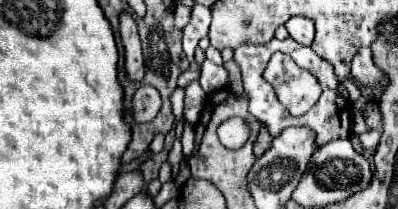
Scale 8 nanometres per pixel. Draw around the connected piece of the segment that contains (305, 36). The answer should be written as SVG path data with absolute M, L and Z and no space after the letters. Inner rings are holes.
M295 16L291 18L287 24L285 24L289 36L293 40L297 40L299 44L305 44L309 46L311 40L313 40L313 34L315 34L315 28L313 28L313 22L309 18L303 18L303 16Z

